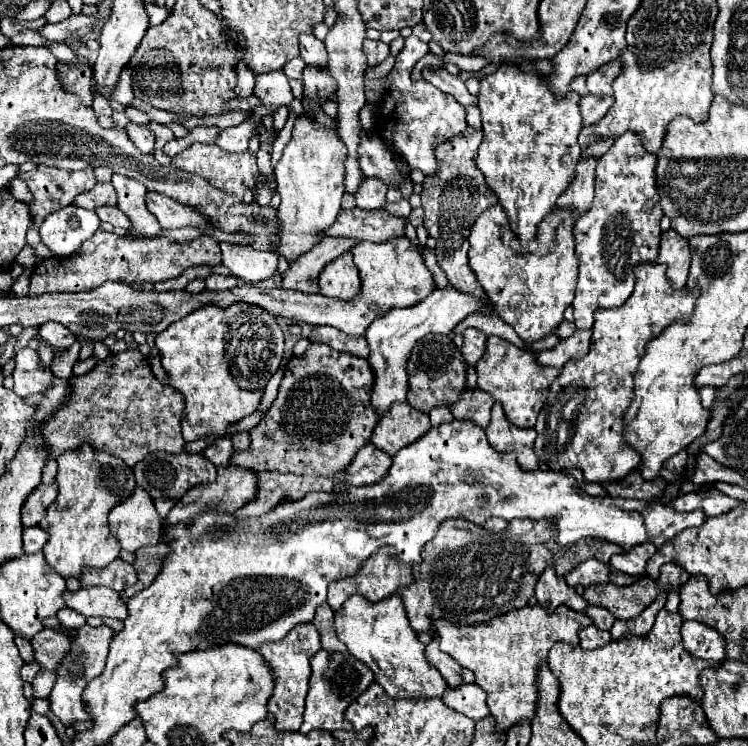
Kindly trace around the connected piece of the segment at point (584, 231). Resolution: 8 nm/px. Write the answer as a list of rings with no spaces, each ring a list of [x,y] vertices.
[[[626,132],[598,160],[596,196],[586,214],[574,224],[580,260],[578,288],[572,302],[576,328],[590,330],[596,310],[618,308],[628,300],[634,290],[634,266],[638,262],[654,262],[658,256],[662,216],[656,190],[656,154],[642,146],[638,134]]]

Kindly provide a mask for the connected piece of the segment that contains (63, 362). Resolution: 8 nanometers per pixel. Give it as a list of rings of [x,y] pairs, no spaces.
[[[76,340],[70,350],[54,352],[54,360],[50,364],[50,370],[52,370],[54,376],[60,376],[60,378],[70,378],[72,376],[72,368],[78,362],[81,346],[80,342]]]

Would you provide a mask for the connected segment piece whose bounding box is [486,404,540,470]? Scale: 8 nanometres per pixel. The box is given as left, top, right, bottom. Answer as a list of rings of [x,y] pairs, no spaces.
[[[494,404],[494,408],[492,408],[492,420],[486,428],[486,436],[488,436],[488,442],[498,452],[516,452],[518,462],[524,470],[538,470],[540,458],[534,452],[536,430],[518,428],[514,424],[510,424],[500,404]]]

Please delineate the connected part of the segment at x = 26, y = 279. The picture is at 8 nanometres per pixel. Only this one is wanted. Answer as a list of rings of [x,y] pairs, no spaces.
[[[25,269],[23,274],[15,281],[12,292],[20,297],[28,295],[32,269]]]

